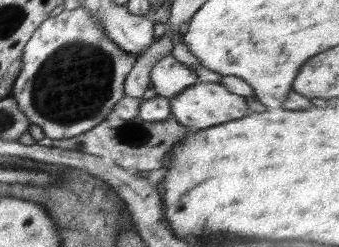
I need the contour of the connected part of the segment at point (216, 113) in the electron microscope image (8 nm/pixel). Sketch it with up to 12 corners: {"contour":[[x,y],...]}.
{"contour":[[218,82],[195,83],[169,100],[190,132],[248,116],[245,97]]}

